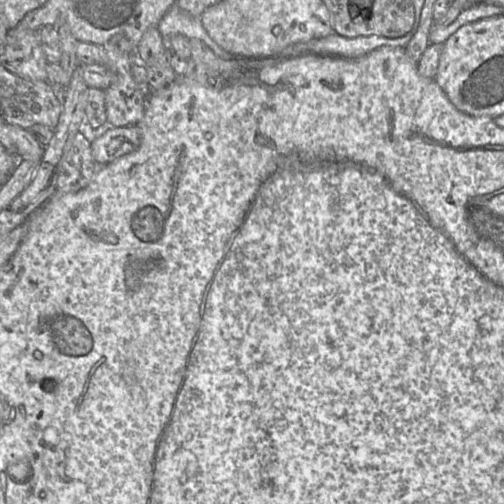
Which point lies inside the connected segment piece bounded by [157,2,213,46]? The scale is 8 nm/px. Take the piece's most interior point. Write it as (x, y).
(176, 21)

